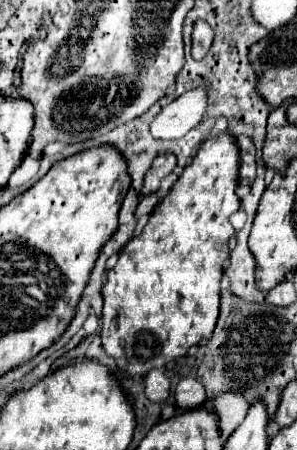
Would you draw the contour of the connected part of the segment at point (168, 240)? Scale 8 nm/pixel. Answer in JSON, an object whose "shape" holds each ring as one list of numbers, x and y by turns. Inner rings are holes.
{"shape":[[225,131,221,135,217,135,215,139,207,139,197,155,193,157,191,165,187,165,183,169,183,173,179,175,177,183,173,185,171,193,155,207,155,211,149,215,149,221,147,225,143,227,141,235,133,237,119,253,119,261,117,265,107,273,107,283,103,285,103,299,105,299,105,305,103,305,103,317,101,317,101,339,103,339,103,349,109,357,113,357,117,361,117,367,121,371,127,371,131,377,145,377,151,369,159,369,159,367,165,367,169,361,175,361,179,357,183,357,189,347,193,345,199,345,203,339,211,339,211,333,215,329,215,323,217,323,217,315,219,315,219,285,221,285,221,277,223,277,223,261,229,257,229,239,231,235,235,233,233,225,229,223,229,215,233,211,239,209,239,197,235,195,235,187,239,183,239,149,235,145,235,137,231,131]]}

